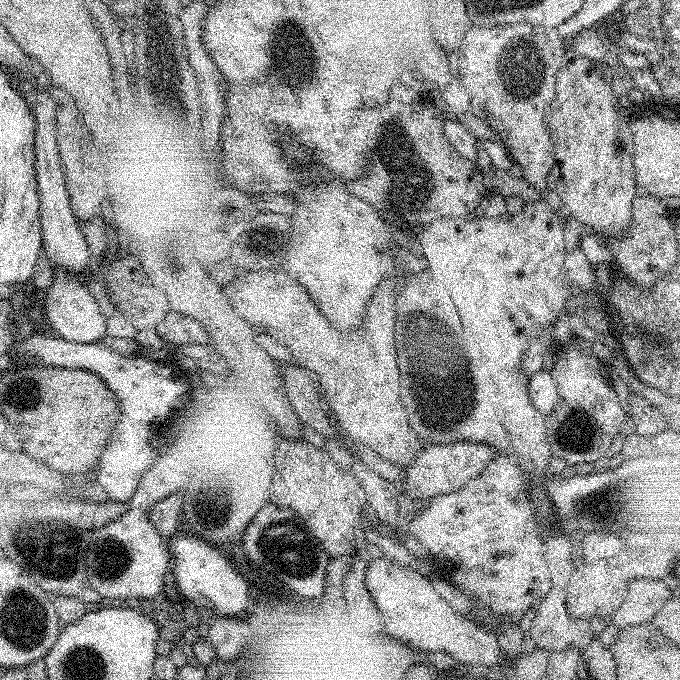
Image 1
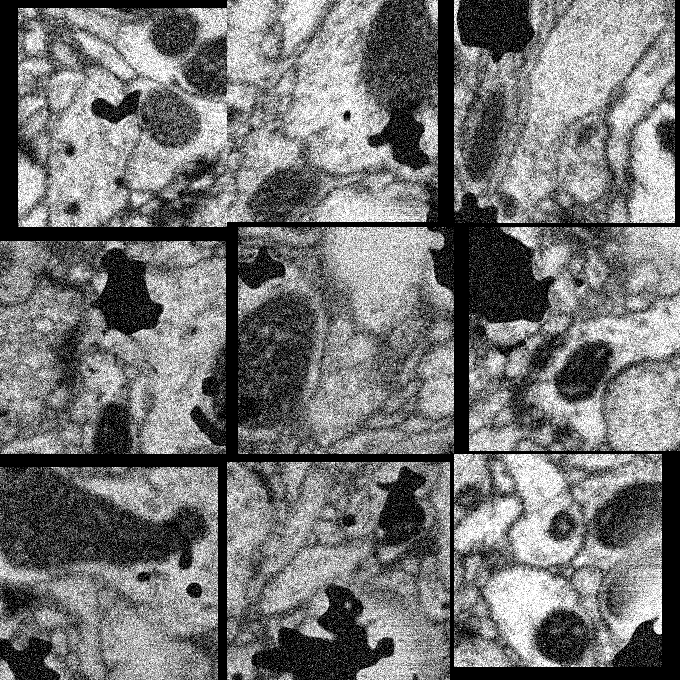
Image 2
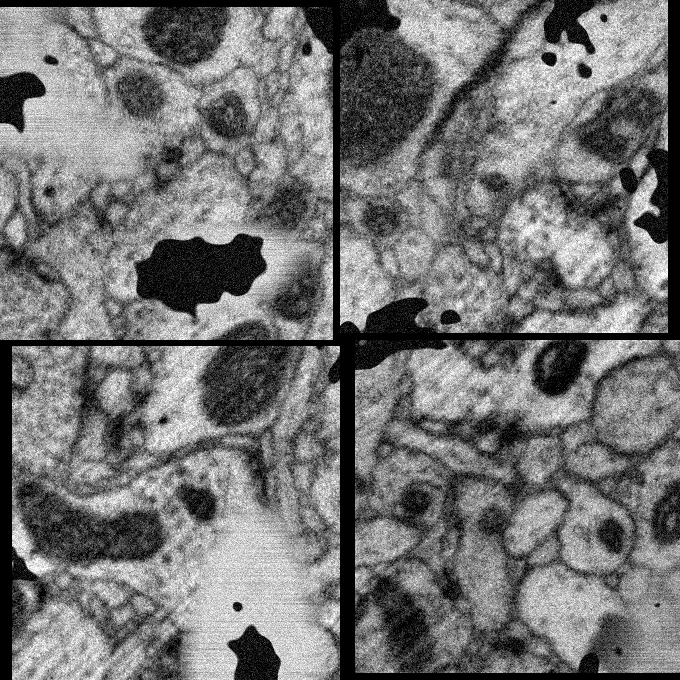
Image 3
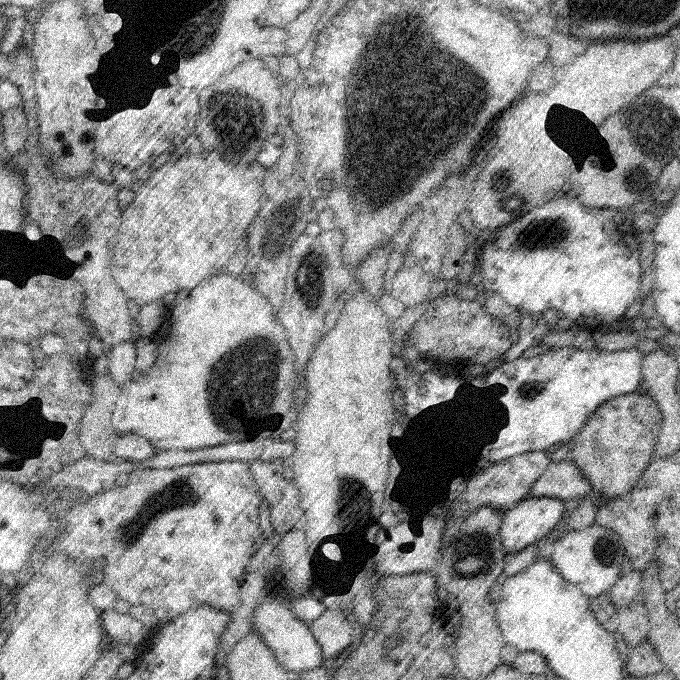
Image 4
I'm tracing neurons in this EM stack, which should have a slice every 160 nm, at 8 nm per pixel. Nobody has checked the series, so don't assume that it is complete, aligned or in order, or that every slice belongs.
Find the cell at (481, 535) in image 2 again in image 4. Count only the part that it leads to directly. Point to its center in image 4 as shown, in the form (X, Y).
(530, 521)

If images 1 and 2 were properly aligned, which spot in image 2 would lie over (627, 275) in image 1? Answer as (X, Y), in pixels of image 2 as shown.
(33, 303)

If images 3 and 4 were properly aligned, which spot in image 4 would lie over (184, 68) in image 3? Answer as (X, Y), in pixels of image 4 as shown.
(189, 57)

